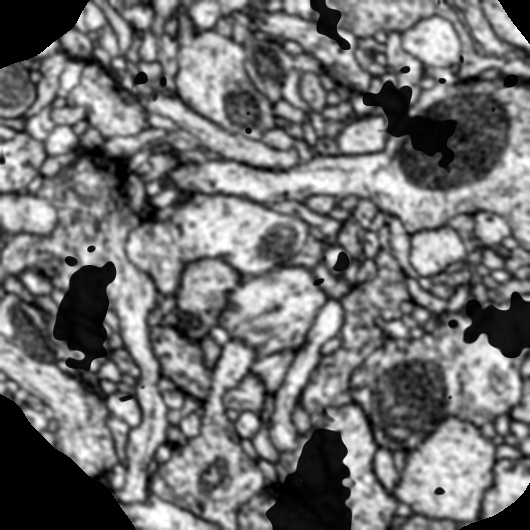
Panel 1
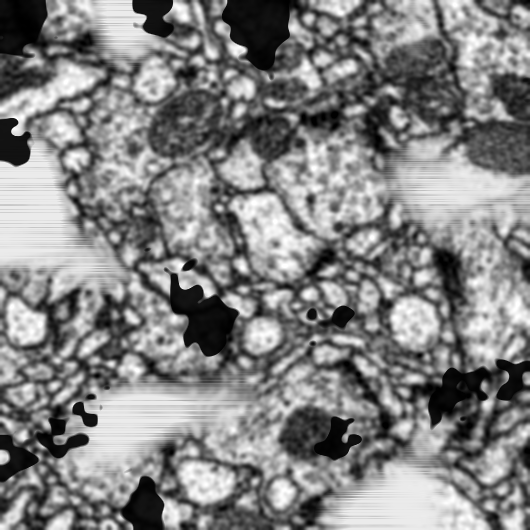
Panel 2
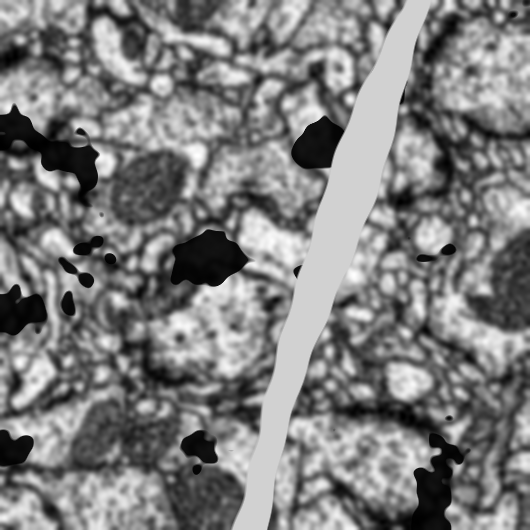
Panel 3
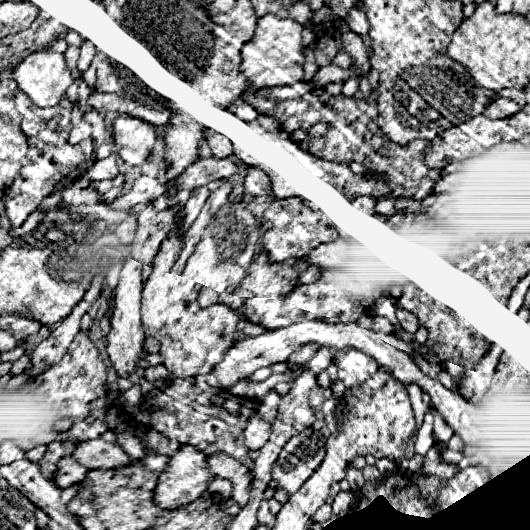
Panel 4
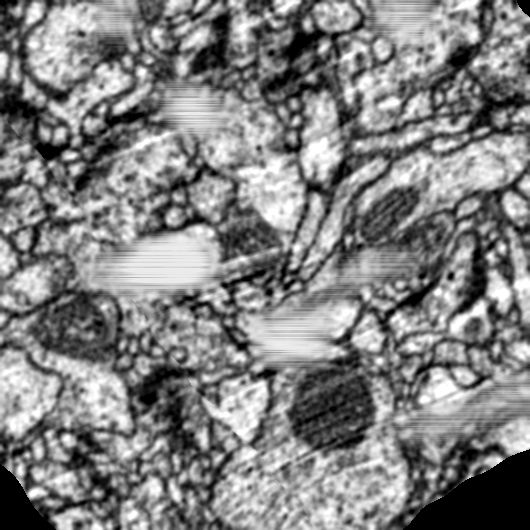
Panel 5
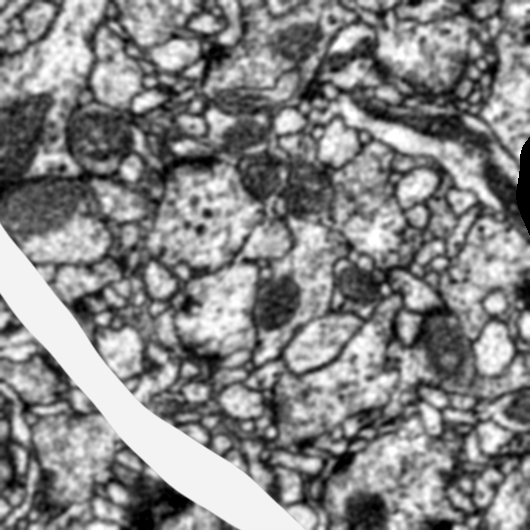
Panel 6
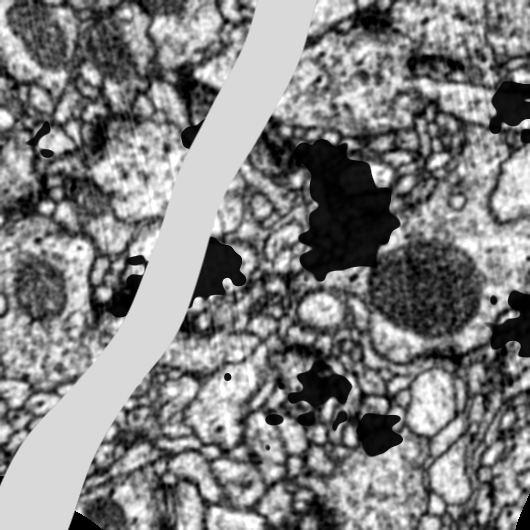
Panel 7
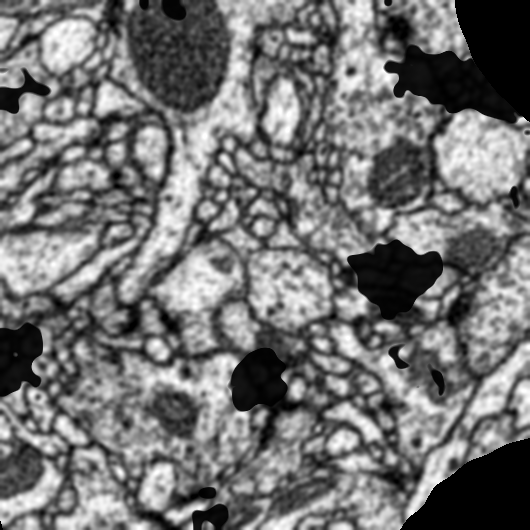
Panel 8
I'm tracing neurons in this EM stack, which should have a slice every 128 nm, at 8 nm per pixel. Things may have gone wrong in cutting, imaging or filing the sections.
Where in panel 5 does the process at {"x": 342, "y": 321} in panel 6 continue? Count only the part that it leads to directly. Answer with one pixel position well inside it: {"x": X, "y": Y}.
{"x": 409, "y": 190}

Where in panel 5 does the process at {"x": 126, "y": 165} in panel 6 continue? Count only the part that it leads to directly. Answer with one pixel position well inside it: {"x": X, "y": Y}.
{"x": 35, "y": 171}

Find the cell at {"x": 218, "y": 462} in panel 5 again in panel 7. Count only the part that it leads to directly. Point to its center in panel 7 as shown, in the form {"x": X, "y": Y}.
{"x": 423, "y": 189}

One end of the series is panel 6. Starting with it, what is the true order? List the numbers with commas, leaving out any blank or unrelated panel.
6, 2, 3, 7, 8, 1, 4, 5

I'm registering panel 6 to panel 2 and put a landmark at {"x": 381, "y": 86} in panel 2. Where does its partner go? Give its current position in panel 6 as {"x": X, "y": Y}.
{"x": 145, "y": 136}

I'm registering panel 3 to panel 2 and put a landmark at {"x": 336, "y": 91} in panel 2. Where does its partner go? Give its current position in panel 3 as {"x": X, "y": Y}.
{"x": 118, "y": 357}

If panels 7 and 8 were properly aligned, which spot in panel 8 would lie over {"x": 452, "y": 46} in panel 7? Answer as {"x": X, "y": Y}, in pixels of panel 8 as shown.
{"x": 416, "y": 20}

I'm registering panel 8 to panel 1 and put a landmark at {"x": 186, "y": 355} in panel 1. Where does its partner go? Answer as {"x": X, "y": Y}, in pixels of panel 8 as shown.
{"x": 302, "y": 355}

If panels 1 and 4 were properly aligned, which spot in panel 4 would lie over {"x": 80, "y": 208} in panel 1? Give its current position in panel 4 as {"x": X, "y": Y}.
{"x": 172, "y": 419}

